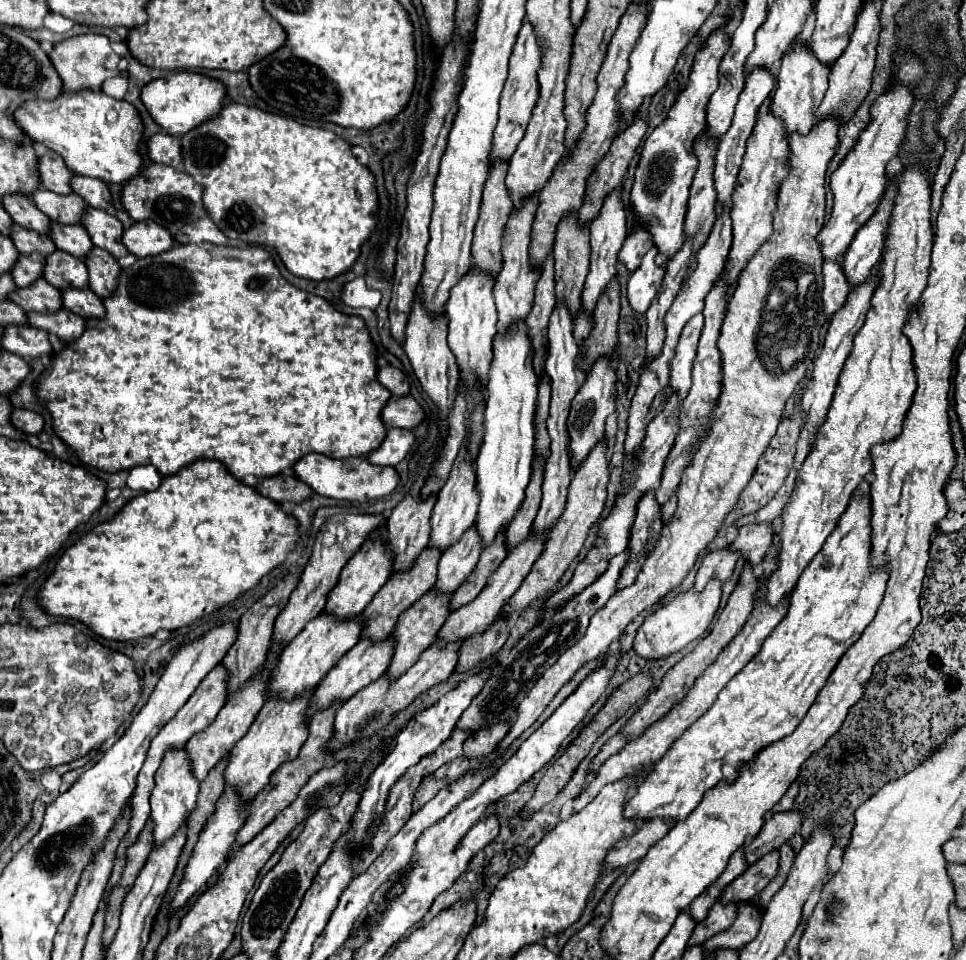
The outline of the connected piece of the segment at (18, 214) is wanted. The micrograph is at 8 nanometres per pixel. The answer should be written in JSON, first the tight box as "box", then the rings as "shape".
{"box":[3,196,49,234],"shape":[[[3,196],[3,208],[7,210],[7,214],[21,224],[23,228],[35,230],[39,234],[47,234],[49,232],[49,218],[33,204],[33,200],[27,196]]]}

